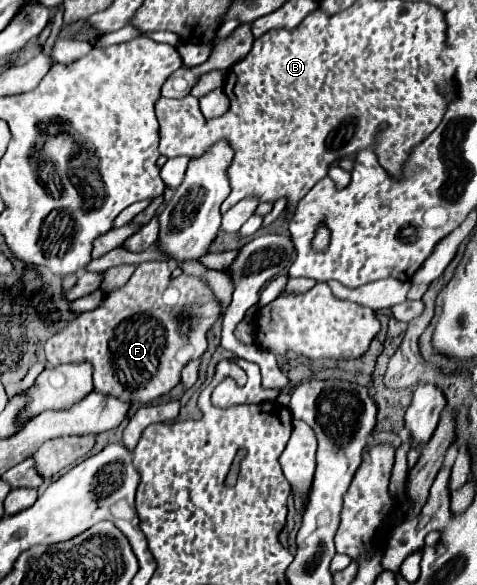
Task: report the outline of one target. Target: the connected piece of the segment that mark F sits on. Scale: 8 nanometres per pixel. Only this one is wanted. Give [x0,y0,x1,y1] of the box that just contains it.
[46,261,224,403]

